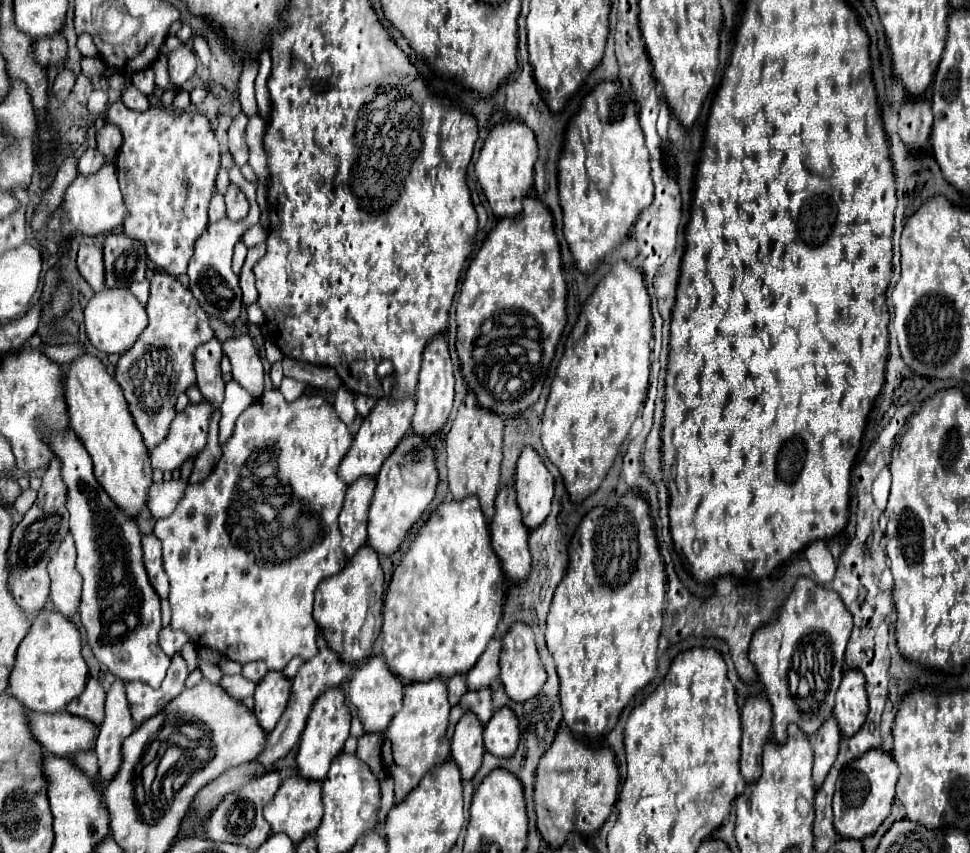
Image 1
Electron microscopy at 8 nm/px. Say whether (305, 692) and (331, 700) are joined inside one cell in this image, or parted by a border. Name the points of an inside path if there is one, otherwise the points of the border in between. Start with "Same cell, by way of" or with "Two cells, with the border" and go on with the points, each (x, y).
Two cells, with the border (294, 751), (300, 744), (301, 736), (306, 728), (314, 703), (327, 690), (342, 687)

